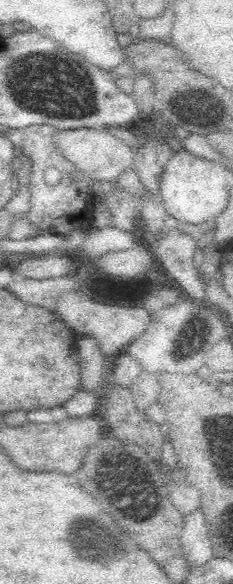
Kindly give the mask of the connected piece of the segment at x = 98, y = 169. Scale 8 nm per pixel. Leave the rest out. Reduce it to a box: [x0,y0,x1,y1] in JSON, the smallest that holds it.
[52,128,133,186]

